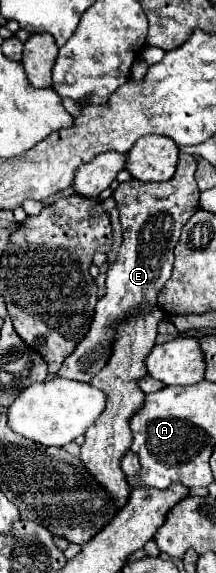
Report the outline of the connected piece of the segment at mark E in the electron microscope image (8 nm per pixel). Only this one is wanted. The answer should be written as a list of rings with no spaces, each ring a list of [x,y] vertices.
[[[180,155],[176,173],[172,179],[164,183],[142,183],[138,179],[130,179],[120,183],[114,191],[116,207],[120,211],[122,223],[122,245],[114,263],[108,265],[106,271],[106,295],[96,305],[96,315],[88,335],[80,341],[74,353],[64,361],[58,377],[74,379],[90,383],[92,377],[108,363],[114,347],[116,325],[124,323],[126,317],[136,315],[138,309],[154,309],[156,297],[172,275],[174,263],[174,247],[180,237],[182,225],[194,215],[198,209],[198,185],[194,181],[196,159],[192,155]]]

